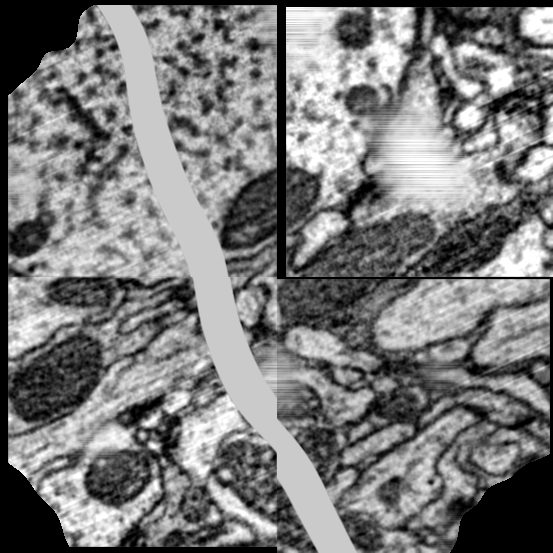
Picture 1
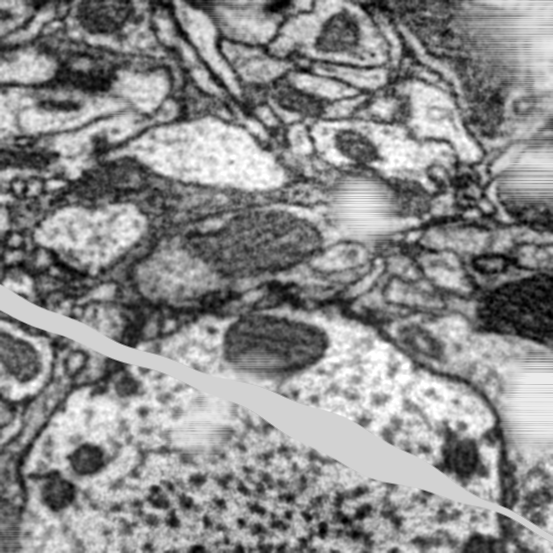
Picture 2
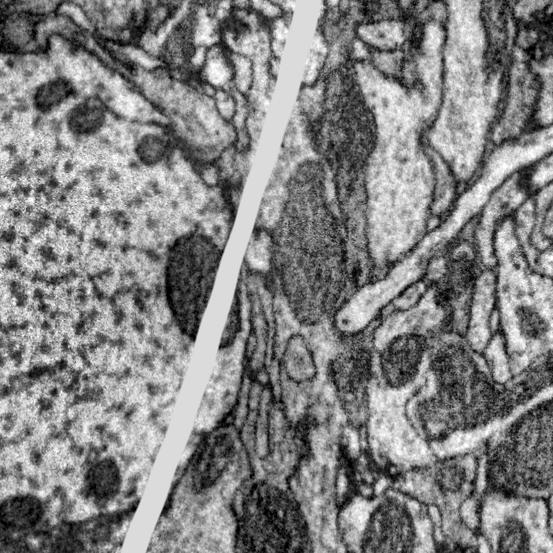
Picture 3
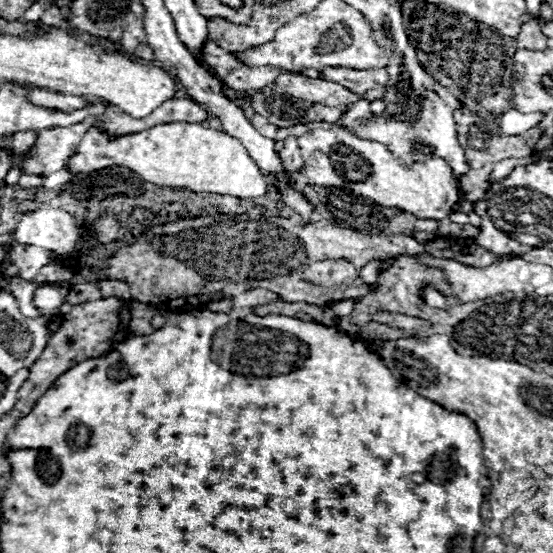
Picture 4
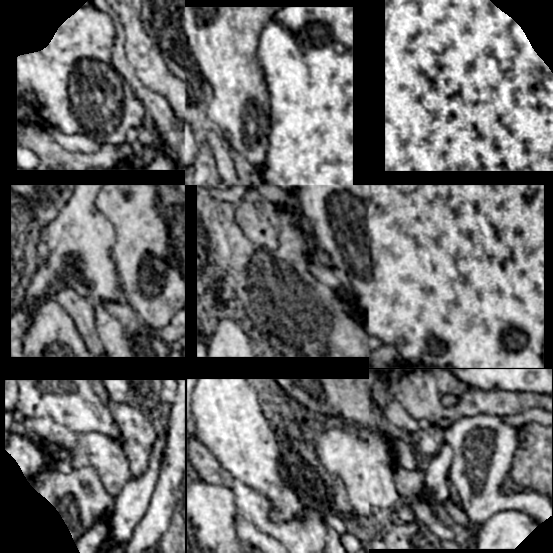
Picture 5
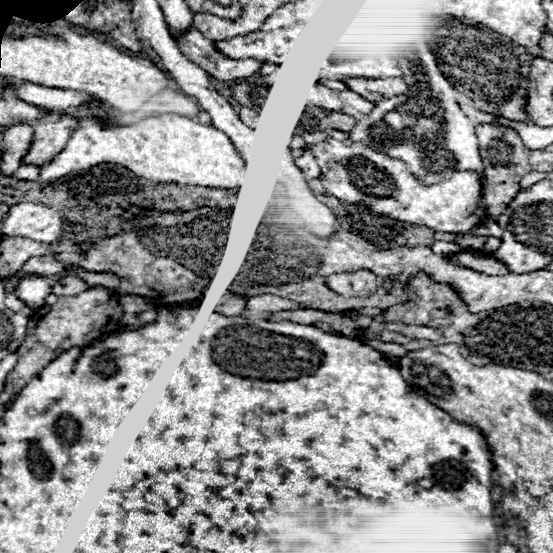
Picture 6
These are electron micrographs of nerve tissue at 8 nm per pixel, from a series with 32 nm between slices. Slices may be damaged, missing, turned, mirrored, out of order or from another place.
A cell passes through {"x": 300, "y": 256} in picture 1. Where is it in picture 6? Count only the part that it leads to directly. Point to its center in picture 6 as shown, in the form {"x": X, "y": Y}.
{"x": 230, "y": 305}

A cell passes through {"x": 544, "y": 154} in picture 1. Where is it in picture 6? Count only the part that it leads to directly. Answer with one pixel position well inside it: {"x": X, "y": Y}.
{"x": 44, "y": 224}

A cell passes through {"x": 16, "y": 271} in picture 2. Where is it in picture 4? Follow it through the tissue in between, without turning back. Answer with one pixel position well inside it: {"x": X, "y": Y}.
{"x": 25, "y": 293}

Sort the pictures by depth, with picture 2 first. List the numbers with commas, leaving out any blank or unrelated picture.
2, 5, 4, 6, 3, 1

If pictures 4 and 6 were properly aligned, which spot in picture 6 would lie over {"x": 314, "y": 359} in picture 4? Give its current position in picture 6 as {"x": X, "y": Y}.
{"x": 327, "y": 367}

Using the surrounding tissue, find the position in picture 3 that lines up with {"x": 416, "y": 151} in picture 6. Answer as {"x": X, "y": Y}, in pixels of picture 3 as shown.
{"x": 440, "y": 398}

